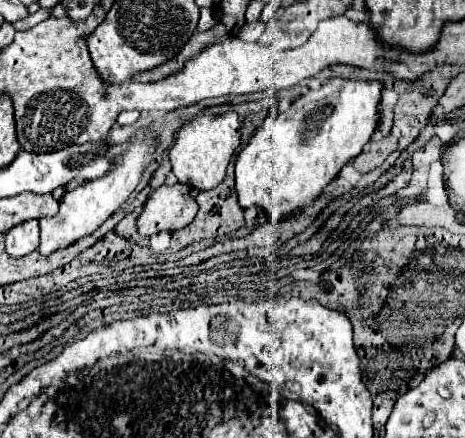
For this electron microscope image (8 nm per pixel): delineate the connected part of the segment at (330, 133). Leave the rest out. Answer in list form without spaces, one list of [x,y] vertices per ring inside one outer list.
[[[332,78],[320,90],[314,90],[308,96],[300,96],[298,100],[294,100],[284,114],[262,120],[260,128],[256,130],[248,146],[236,158],[234,186],[238,194],[238,206],[244,210],[250,206],[258,206],[266,214],[270,214],[274,224],[302,214],[304,208],[310,206],[324,192],[324,188],[338,176],[344,164],[348,164],[362,152],[364,144],[374,134],[380,120],[378,118],[380,92],[382,92],[380,82],[364,84],[360,80]]]

